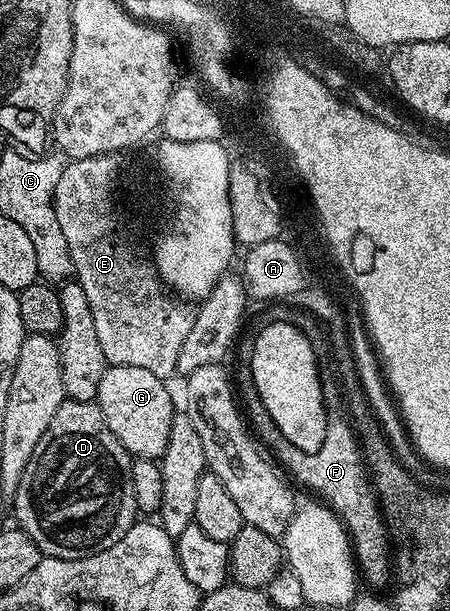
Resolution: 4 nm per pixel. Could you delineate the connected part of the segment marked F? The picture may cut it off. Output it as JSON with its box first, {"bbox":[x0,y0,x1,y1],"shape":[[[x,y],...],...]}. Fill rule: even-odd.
{"bbox":[233,368,393,591],"shape":[[[251,368],[234,370],[233,377],[237,382],[238,396],[245,406],[245,416],[255,436],[266,445],[275,460],[296,482],[299,480],[305,488],[312,489],[319,496],[316,498],[335,512],[351,538],[353,556],[362,580],[364,577],[372,585],[372,590],[383,591],[381,589],[390,583],[391,577],[393,581],[393,546],[387,522],[383,520],[383,510],[379,508],[375,490],[369,480],[369,470],[356,430],[346,421],[332,421],[325,435],[325,443],[321,443],[315,453],[295,450],[285,439],[285,435],[275,432],[273,419],[269,419],[269,411],[265,411],[261,395],[257,395]]]}

